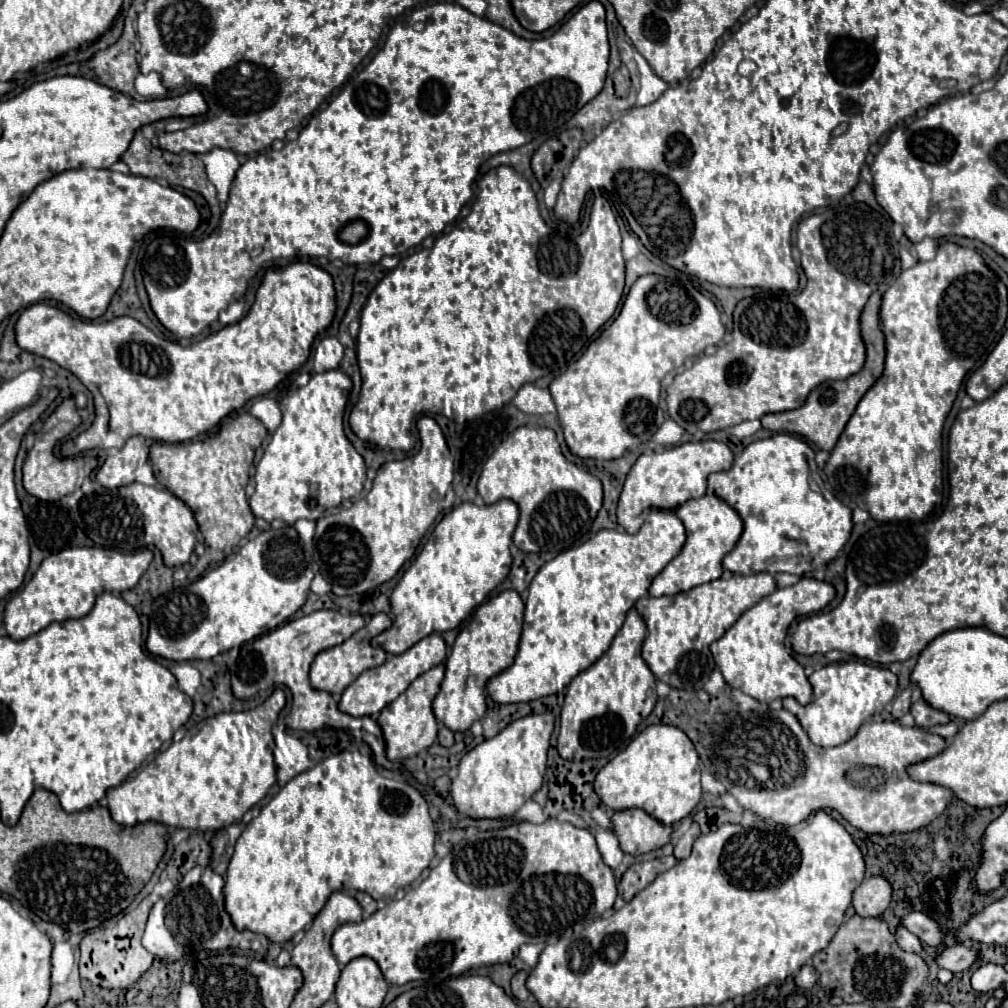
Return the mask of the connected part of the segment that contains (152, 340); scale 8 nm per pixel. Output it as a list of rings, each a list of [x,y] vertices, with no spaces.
[[[289,262],[287,266],[267,270],[261,286],[257,288],[255,302],[243,320],[189,346],[155,336],[131,316],[119,316],[109,322],[95,324],[73,318],[49,304],[33,304],[21,312],[15,324],[15,342],[19,348],[67,368],[93,394],[93,424],[75,440],[61,446],[63,456],[77,456],[89,448],[121,448],[131,436],[145,436],[163,442],[187,442],[205,434],[229,412],[243,408],[243,404],[251,398],[267,394],[291,370],[301,368],[309,358],[311,342],[331,324],[333,314],[335,288],[331,276],[309,262]]]

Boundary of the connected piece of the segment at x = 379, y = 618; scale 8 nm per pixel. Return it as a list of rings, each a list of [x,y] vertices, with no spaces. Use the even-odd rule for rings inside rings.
[[[375,614],[369,624],[365,624],[361,630],[357,630],[349,640],[345,640],[343,644],[339,646],[333,646],[333,648],[327,648],[323,652],[319,652],[311,664],[311,674],[309,674],[309,680],[311,680],[311,686],[315,690],[325,690],[333,696],[341,696],[341,692],[363,672],[363,670],[369,670],[369,668],[375,668],[375,666],[381,666],[385,662],[385,652],[379,650],[379,648],[373,648],[371,646],[371,638],[381,634],[383,630],[387,630],[391,626],[391,618],[387,614]]]

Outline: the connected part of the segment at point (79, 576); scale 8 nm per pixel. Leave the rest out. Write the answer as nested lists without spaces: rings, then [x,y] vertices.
[[[65,548],[59,554],[47,556],[33,578],[7,602],[5,606],[5,630],[11,638],[23,640],[51,622],[63,622],[69,618],[83,618],[95,604],[99,594],[123,592],[133,588],[151,564],[151,550],[137,554],[121,554],[107,548]]]

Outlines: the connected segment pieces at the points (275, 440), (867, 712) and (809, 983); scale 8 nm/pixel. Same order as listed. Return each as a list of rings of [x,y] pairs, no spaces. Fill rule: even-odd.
[[[327,370],[321,374],[313,374],[305,386],[291,390],[281,400],[283,420],[279,428],[273,432],[271,442],[263,452],[263,458],[257,464],[255,492],[249,498],[249,506],[257,518],[263,518],[267,522],[281,520],[287,524],[293,524],[301,518],[317,520],[327,508],[339,506],[343,500],[361,494],[365,472],[367,472],[365,460],[353,448],[353,444],[347,440],[343,432],[343,410],[347,404],[349,390],[351,390],[351,378],[345,372]]]
[[[847,660],[815,670],[811,674],[811,686],[815,690],[815,700],[811,704],[802,706],[794,698],[787,697],[783,699],[783,707],[797,716],[813,744],[839,746],[853,738],[867,718],[881,712],[895,698],[897,676],[887,668]]]
[[[805,964],[805,966],[797,972],[797,976],[795,976],[795,984],[797,984],[797,988],[807,990],[807,988],[813,988],[813,984],[817,982],[817,978],[819,978],[817,970],[815,970],[811,964]]]

